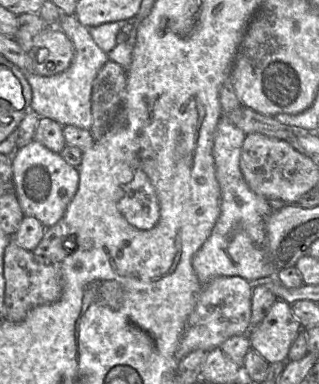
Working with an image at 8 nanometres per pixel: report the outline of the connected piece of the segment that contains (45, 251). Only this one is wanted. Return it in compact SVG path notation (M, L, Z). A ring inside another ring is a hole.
M61 219L54 226L46 228L42 240L32 252L43 258L45 263L61 263L77 246L76 241L65 242L69 232L70 228Z

